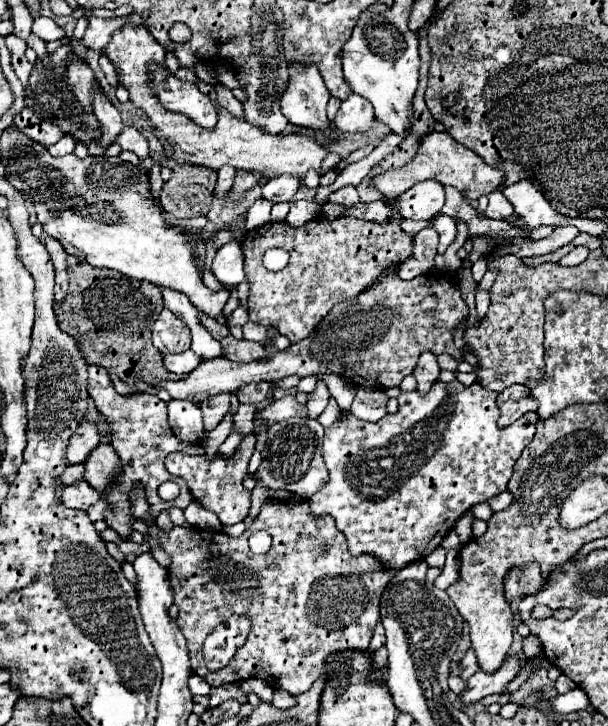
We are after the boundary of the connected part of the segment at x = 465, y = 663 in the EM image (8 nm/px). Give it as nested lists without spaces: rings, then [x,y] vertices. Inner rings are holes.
[[[467,650],[467,654],[461,660],[461,668],[463,668],[463,672],[461,672],[463,680],[469,680],[477,672],[477,658],[475,658],[473,650]]]

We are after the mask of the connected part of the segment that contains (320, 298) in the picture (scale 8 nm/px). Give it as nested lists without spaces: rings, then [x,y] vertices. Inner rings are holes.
[[[389,204],[393,210],[393,218],[385,224],[377,222],[365,222],[357,218],[339,218],[339,220],[323,220],[315,218],[307,222],[301,228],[291,228],[287,222],[267,222],[257,230],[249,230],[241,242],[241,250],[245,256],[245,278],[249,282],[249,300],[247,300],[247,310],[249,310],[249,320],[263,324],[263,326],[273,326],[279,330],[279,334],[287,336],[291,344],[307,338],[315,326],[327,316],[327,312],[333,308],[333,304],[355,298],[361,294],[365,288],[375,282],[385,270],[389,268],[399,268],[403,264],[411,250],[413,250],[413,236],[405,234],[401,230],[401,216],[395,212],[395,208]],[[267,248],[283,248],[289,252],[289,266],[279,270],[279,272],[269,272],[263,266],[263,254]]]

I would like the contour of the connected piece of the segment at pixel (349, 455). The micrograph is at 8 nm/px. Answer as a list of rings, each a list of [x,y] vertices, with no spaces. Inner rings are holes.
[[[455,380],[451,384],[435,382],[425,396],[417,390],[401,392],[399,412],[387,414],[379,422],[363,422],[347,412],[343,420],[325,428],[323,458],[329,470],[329,480],[309,498],[311,514],[333,516],[337,530],[345,534],[353,556],[371,554],[391,570],[401,570],[411,562],[427,558],[441,546],[441,540],[465,512],[507,490],[517,458],[535,436],[535,424],[539,420],[535,412],[527,412],[509,428],[497,428],[499,408],[495,398],[495,392],[477,382],[465,388]]]

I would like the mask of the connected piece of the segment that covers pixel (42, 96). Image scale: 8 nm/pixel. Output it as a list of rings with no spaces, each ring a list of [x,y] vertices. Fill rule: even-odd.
[[[43,54],[43,56],[37,56],[37,60],[33,62],[29,86],[25,88],[25,106],[31,108],[41,120],[57,124],[63,134],[71,134],[81,144],[85,144],[89,150],[89,156],[103,156],[107,146],[101,144],[103,132],[101,132],[99,120],[95,118],[93,112],[85,112],[83,108],[79,108],[75,94],[71,92],[71,88],[67,88],[67,64],[61,62],[59,66],[53,66],[49,58],[51,54]]]

